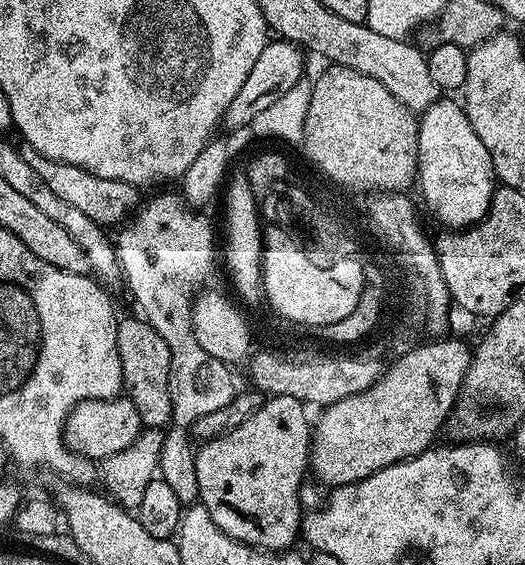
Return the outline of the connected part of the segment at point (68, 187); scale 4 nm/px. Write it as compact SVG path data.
M24 144L19 151L22 158L30 162L38 178L42 178L46 186L50 186L53 194L58 194L58 198L63 198L68 205L75 206L77 210L82 210L82 214L86 214L86 218L90 218L95 224L119 225L127 221L133 209L141 203L142 196L136 193L139 192L137 185L127 184L114 178L98 178L98 174L90 174L90 170L82 170L82 166L70 166L70 162L58 162L54 158L46 158L38 154L38 150L34 150L34 146L29 144Z

